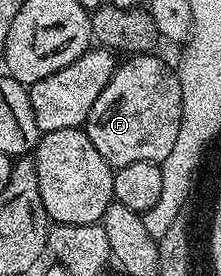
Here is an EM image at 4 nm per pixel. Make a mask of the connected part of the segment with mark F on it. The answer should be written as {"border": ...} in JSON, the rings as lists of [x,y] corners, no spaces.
{"border":[[[134,55],[117,66],[108,79],[108,87],[100,91],[96,103],[92,103],[92,111],[88,111],[84,132],[92,139],[92,147],[100,151],[100,155],[112,167],[128,163],[144,163],[168,159],[172,146],[176,143],[176,135],[180,135],[180,119],[182,118],[182,92],[177,72],[170,69],[158,58],[158,55]]]}

